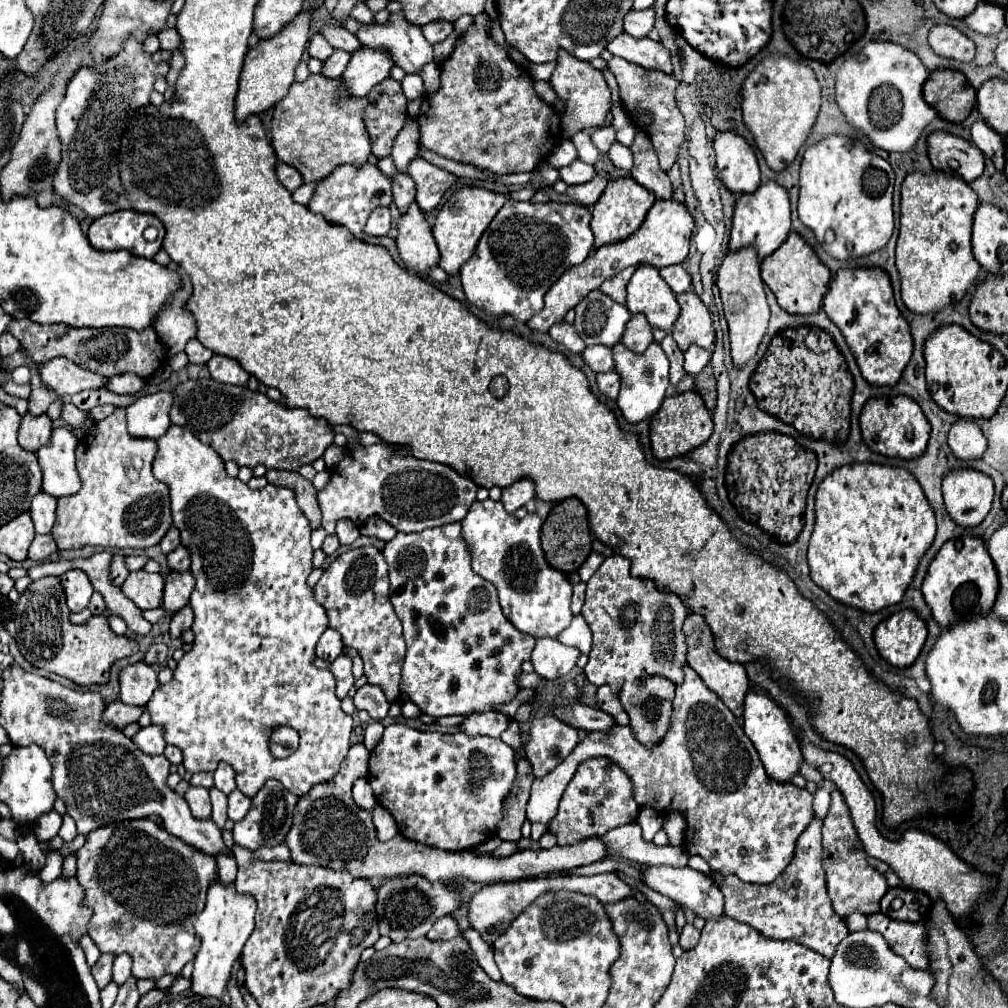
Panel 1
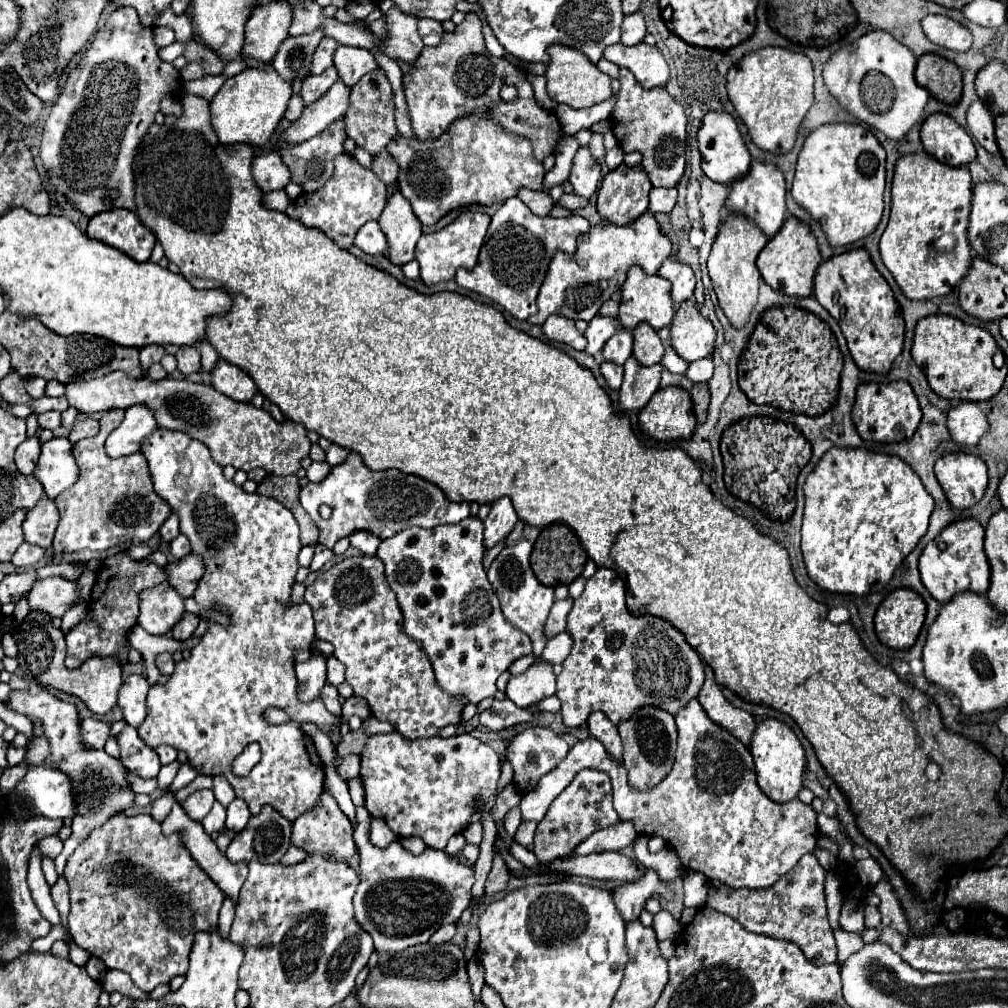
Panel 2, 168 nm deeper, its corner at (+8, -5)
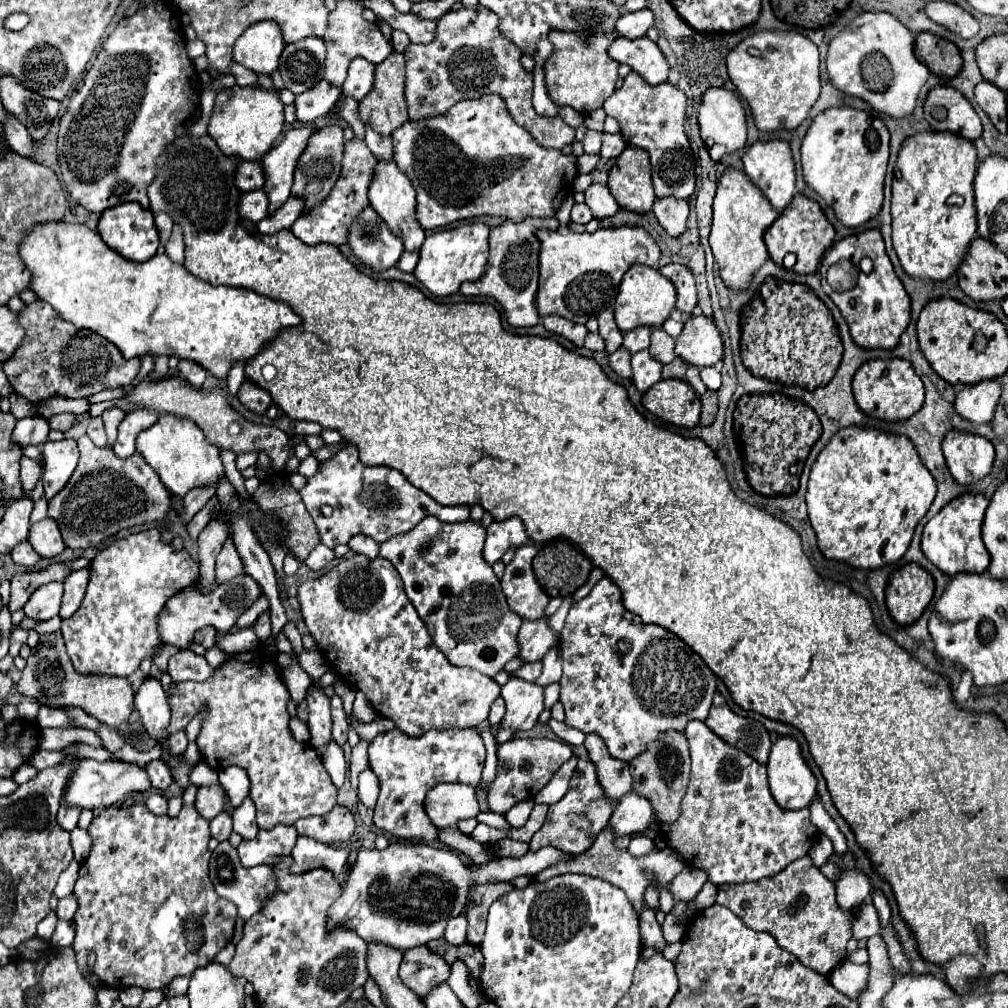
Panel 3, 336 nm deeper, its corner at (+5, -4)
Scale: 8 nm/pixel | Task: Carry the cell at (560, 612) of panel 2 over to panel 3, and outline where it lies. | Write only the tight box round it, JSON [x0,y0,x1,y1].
[519,616,559,662]

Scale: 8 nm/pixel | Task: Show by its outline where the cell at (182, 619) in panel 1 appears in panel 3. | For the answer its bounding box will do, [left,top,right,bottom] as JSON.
[193,626,217,648]

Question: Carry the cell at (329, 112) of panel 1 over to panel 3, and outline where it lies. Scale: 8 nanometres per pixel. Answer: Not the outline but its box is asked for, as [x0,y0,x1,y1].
[291,124,345,210]

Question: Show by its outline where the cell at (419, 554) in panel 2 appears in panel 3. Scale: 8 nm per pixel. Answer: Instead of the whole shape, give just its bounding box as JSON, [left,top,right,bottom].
[379,518,523,678]

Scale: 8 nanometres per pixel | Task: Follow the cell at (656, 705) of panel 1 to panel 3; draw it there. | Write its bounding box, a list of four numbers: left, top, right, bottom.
[631,732,689,822]

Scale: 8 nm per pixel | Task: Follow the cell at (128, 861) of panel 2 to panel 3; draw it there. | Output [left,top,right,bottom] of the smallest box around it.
[73,786,237,988]

